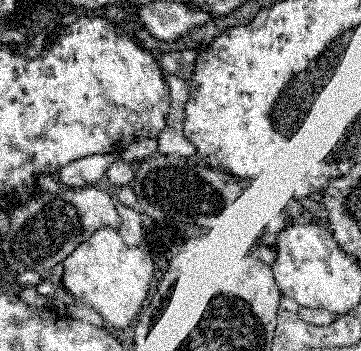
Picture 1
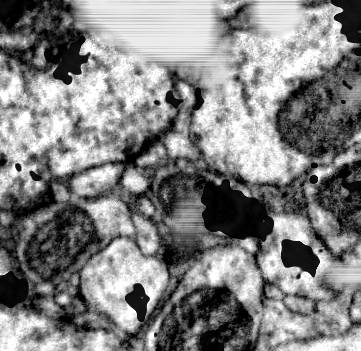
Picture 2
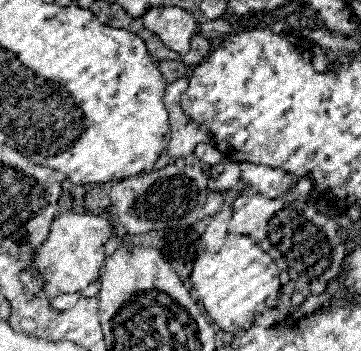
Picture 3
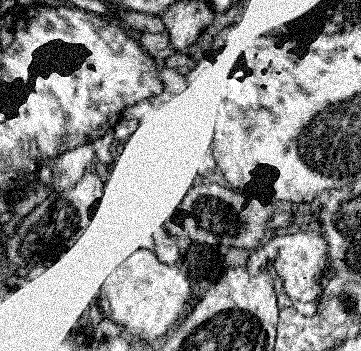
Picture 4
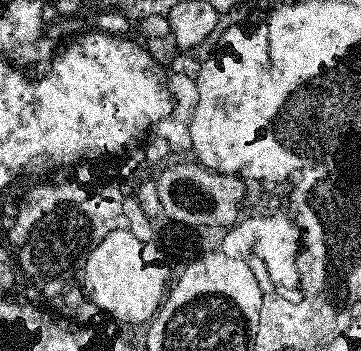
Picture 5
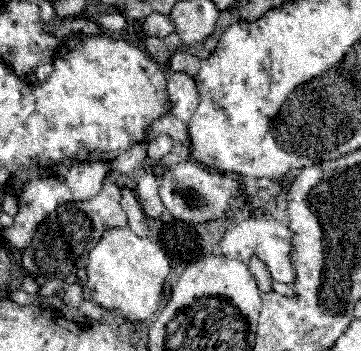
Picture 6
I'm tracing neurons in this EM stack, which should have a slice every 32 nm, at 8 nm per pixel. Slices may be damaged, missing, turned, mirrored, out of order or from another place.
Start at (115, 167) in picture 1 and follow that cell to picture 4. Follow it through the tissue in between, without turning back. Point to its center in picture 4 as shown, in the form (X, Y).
(103, 147)

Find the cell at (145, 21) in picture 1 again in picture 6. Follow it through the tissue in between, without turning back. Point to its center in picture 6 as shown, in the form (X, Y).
(195, 19)

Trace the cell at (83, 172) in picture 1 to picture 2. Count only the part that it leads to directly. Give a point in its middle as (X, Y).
(90, 184)

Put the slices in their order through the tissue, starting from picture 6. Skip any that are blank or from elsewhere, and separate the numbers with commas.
6, 5, 4, 3, 2, 1

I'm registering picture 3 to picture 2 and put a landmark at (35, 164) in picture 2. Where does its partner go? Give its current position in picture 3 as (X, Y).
(325, 164)

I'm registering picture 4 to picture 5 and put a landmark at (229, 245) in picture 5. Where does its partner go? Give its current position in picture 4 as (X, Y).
(251, 263)

